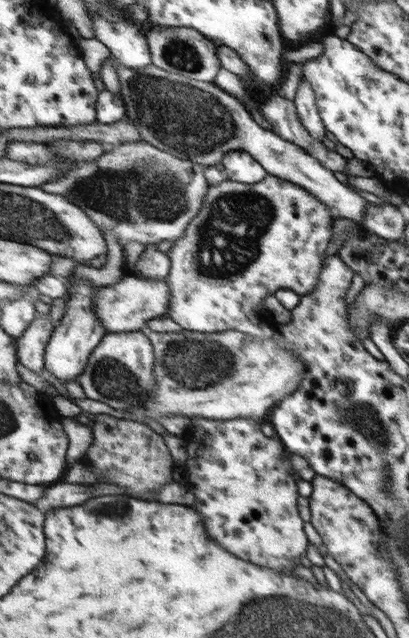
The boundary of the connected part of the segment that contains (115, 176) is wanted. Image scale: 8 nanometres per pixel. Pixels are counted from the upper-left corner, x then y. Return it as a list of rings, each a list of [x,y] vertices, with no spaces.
[[[144,140],[129,141],[119,146],[111,146],[100,159],[79,164],[64,179],[46,183],[41,189],[54,195],[64,195],[70,203],[86,211],[102,231],[113,231],[120,244],[130,241],[144,245],[156,245],[161,241],[175,243],[180,237],[187,235],[188,226],[191,226],[192,220],[198,218],[204,199],[207,199],[211,183],[208,183],[207,175],[204,175],[205,168]]]

